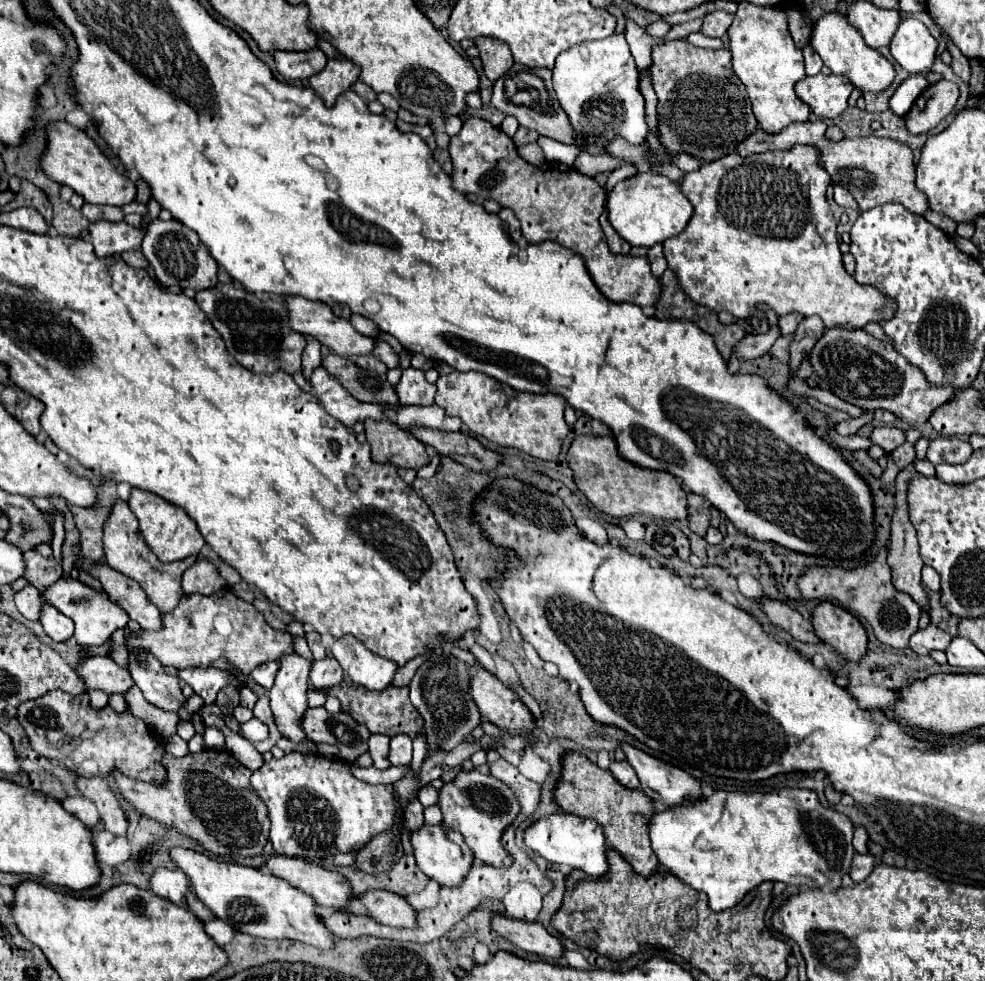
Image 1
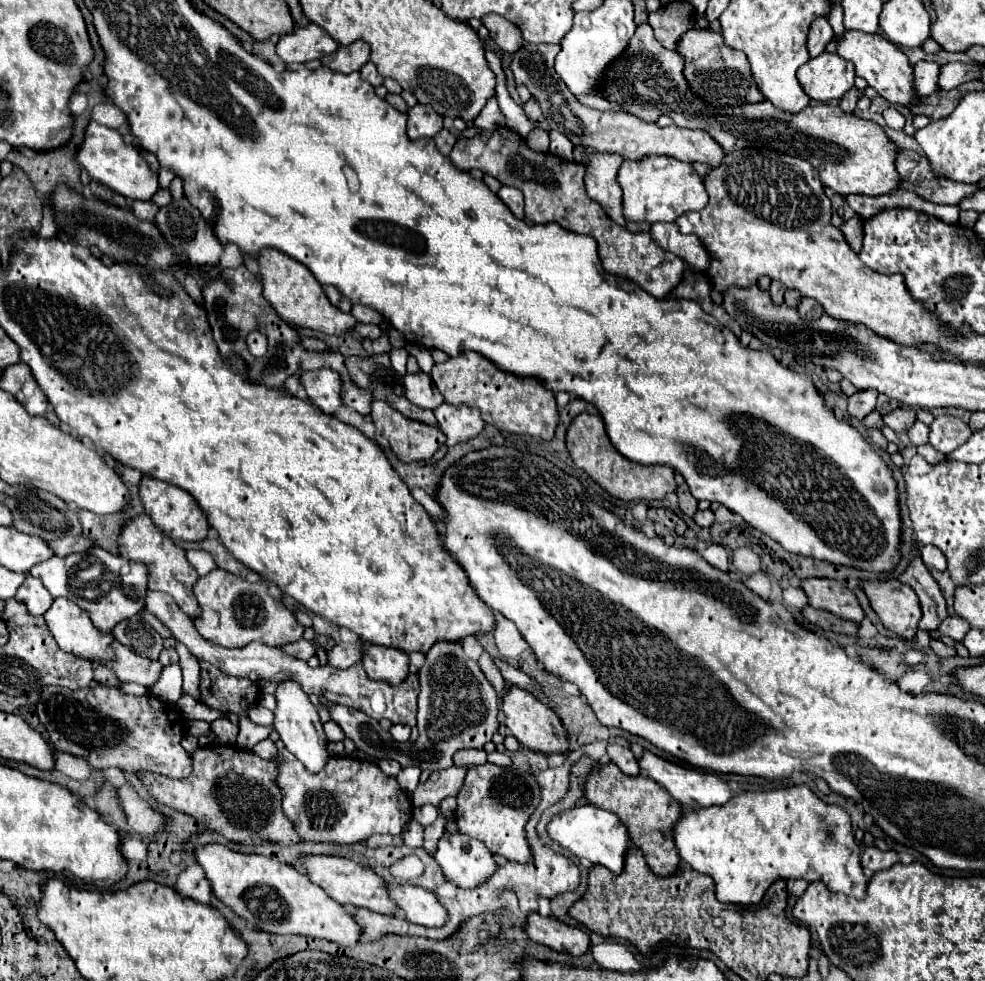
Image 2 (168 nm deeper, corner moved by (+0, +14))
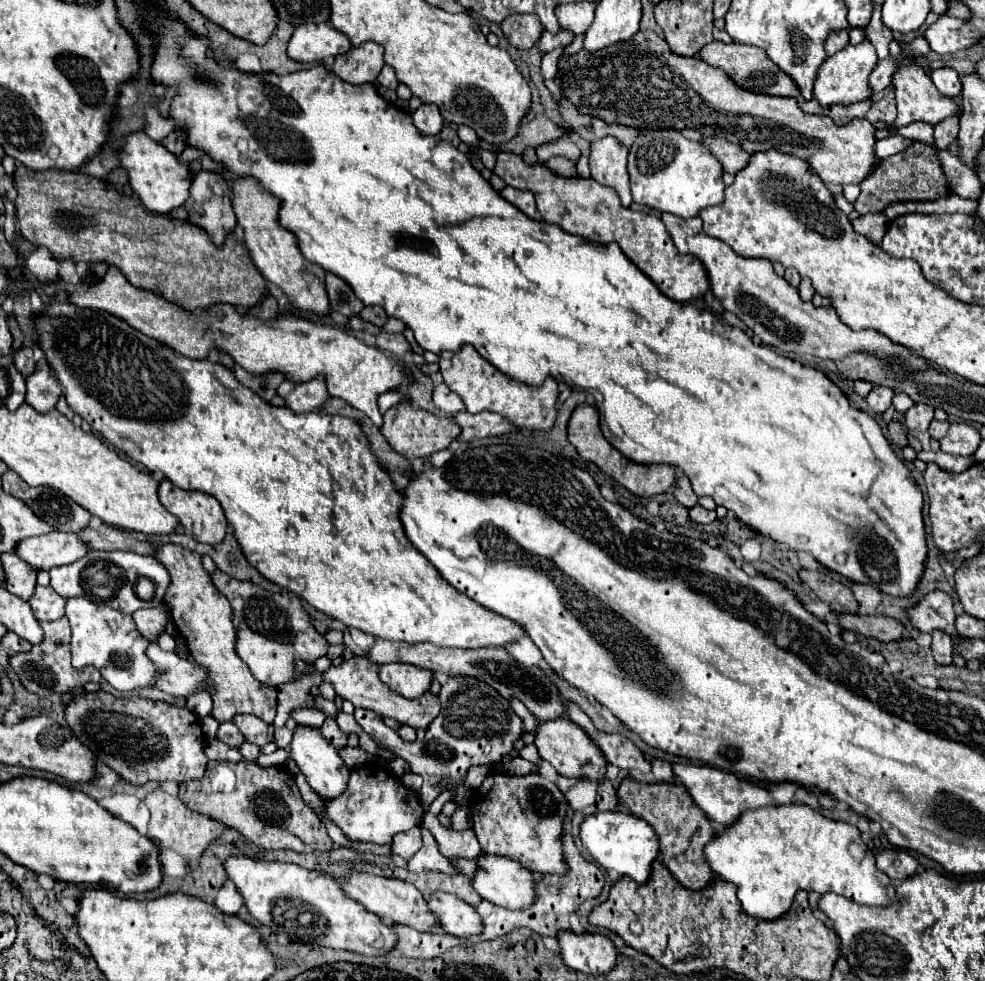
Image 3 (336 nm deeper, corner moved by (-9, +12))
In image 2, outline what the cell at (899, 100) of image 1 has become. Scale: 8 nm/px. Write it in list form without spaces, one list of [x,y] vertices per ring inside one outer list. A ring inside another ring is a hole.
[[[918,62],[914,66],[916,92],[920,96],[930,96],[932,92],[940,90],[938,76],[940,76],[940,64],[936,64],[936,62]]]

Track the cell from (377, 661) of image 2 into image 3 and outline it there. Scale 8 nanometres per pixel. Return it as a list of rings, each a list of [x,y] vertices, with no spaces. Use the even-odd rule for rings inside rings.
[[[381,664],[379,678],[393,692],[405,698],[417,698],[429,690],[431,672],[425,668],[417,668],[413,664]]]

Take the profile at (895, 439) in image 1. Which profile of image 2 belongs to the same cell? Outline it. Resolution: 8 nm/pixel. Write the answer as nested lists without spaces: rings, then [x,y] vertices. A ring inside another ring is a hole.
[[[896,408],[894,412],[884,416],[884,422],[886,422],[886,426],[890,426],[896,432],[908,430],[916,422],[916,410],[912,410],[912,408]]]

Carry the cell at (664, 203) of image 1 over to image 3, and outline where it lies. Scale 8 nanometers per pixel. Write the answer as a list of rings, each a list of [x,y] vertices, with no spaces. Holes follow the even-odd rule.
[[[645,130],[641,134],[641,140],[633,144],[629,150],[629,164],[627,164],[629,176],[631,176],[631,192],[633,192],[633,202],[649,206],[659,212],[669,212],[681,218],[693,218],[699,214],[699,210],[717,206],[723,200],[723,190],[725,184],[721,180],[721,164],[715,160],[699,142],[683,138],[675,130]]]

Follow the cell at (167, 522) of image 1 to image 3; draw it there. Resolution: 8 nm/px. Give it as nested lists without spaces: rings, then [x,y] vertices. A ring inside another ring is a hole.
[[[169,480],[159,484],[161,504],[179,520],[181,528],[201,544],[217,544],[227,532],[221,504],[203,492],[175,488]]]

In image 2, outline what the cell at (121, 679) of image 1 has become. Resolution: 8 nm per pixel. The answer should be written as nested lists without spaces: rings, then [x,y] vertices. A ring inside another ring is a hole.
[[[114,642],[114,650],[116,650],[116,660],[112,664],[112,670],[122,682],[138,682],[144,686],[154,686],[158,682],[164,670],[164,666],[158,660],[152,662],[150,658],[138,656],[120,642]]]

